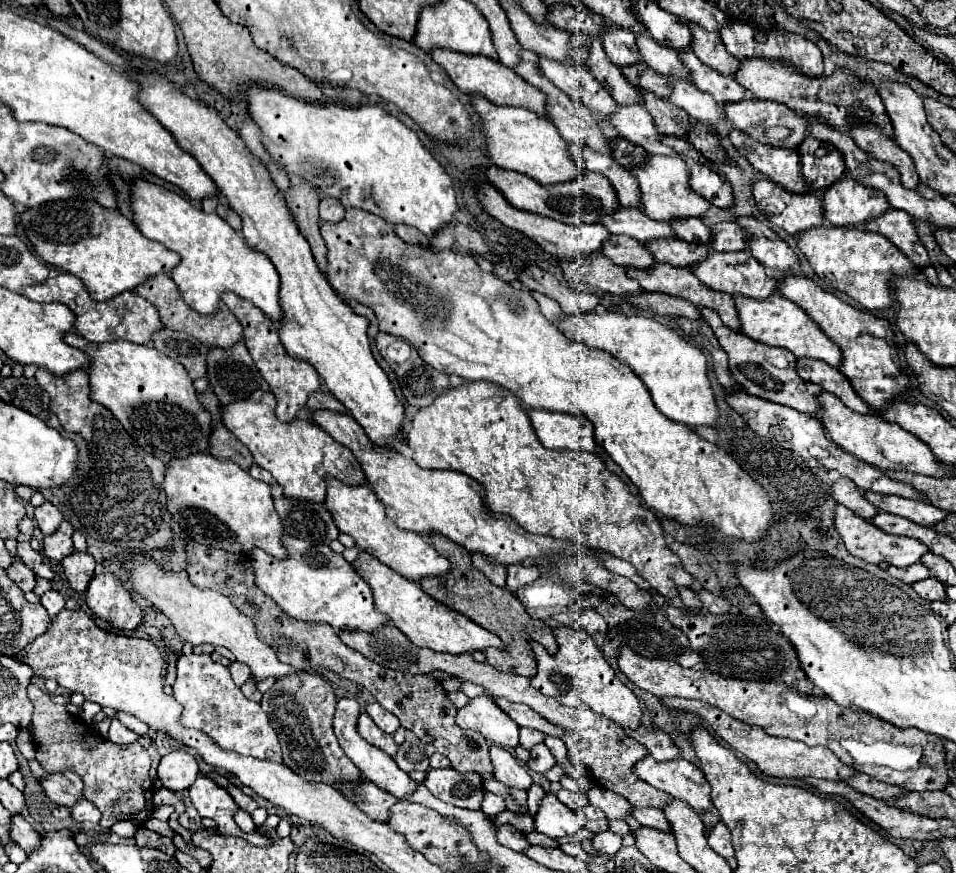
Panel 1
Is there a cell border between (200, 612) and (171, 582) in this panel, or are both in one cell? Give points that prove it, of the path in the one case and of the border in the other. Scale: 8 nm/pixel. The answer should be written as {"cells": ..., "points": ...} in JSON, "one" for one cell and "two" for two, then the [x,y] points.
{"cells":"one","points":[[187,600]]}

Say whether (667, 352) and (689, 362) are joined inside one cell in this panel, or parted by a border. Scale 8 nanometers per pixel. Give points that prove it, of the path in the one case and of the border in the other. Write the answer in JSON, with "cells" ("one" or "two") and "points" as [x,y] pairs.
{"cells":"one","points":[[680,351]]}

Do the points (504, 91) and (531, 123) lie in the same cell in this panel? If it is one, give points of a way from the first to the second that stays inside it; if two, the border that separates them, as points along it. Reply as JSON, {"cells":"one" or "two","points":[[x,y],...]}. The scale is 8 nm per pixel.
{"cells":"two","points":[[470,96],[481,94],[495,105],[524,107],[546,117]]}

